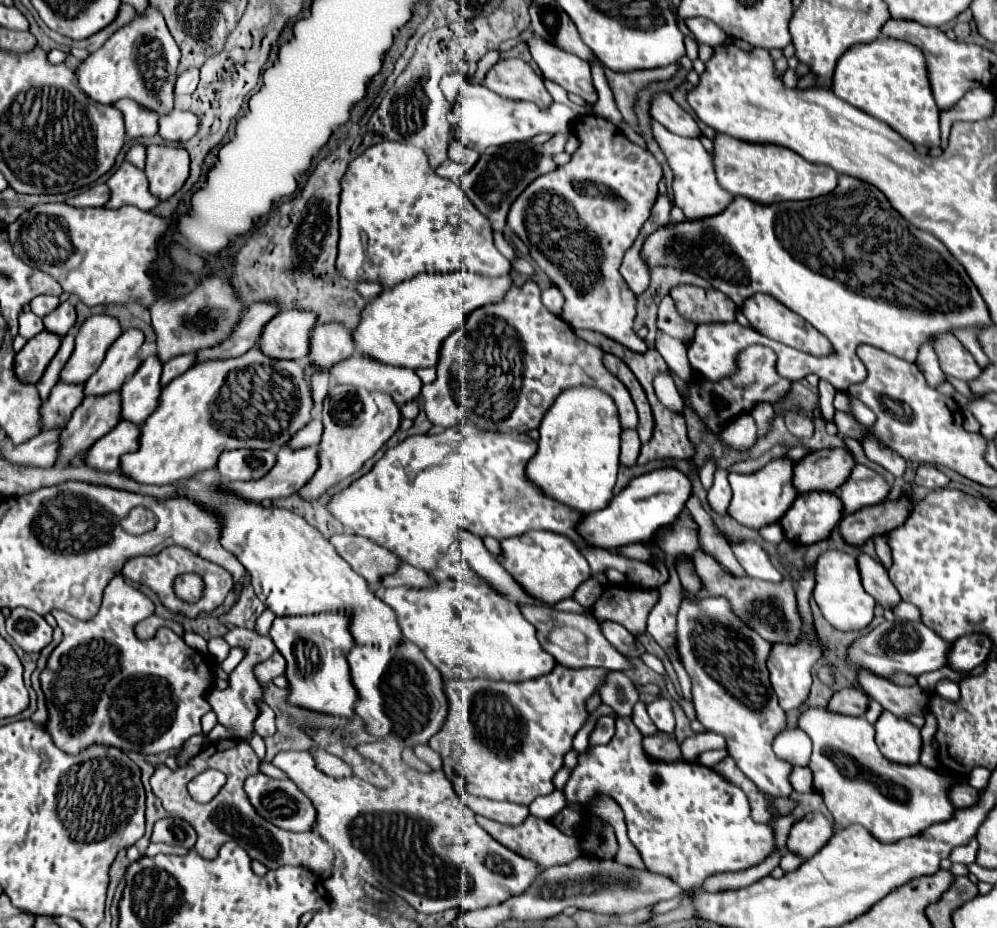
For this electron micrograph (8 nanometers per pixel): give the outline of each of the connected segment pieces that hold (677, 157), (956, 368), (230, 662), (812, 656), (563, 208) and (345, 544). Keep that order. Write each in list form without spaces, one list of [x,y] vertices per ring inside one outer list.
[[[651,119],[651,131],[653,131],[653,137],[655,137],[657,145],[665,153],[671,171],[673,171],[673,185],[671,187],[673,187],[675,205],[679,205],[683,209],[685,217],[687,219],[699,219],[699,217],[709,217],[709,215],[721,213],[733,201],[733,195],[729,191],[725,191],[717,183],[715,171],[713,171],[713,163],[711,163],[711,155],[701,145],[701,141],[699,139],[691,139],[691,137],[675,135],[675,133],[667,131],[655,119]]]
[[[953,333],[937,337],[937,341],[933,341],[933,349],[939,357],[945,375],[971,381],[981,373],[981,367],[975,363],[973,355],[959,343],[959,339]]]
[[[233,647],[231,649],[231,653],[229,653],[229,657],[221,663],[221,669],[225,671],[225,673],[231,673],[241,661],[243,661],[243,657],[247,655],[247,651],[243,649],[243,647]]]
[[[797,641],[797,645],[773,645],[767,667],[771,673],[771,685],[785,711],[797,709],[807,701],[811,689],[811,669],[819,657],[819,641],[809,645],[805,645],[805,641]]]
[[[583,115],[573,123],[573,133],[579,139],[577,151],[571,161],[545,173],[533,181],[521,197],[511,205],[507,225],[523,239],[529,247],[531,259],[551,279],[551,283],[563,293],[565,305],[561,319],[577,329],[599,331],[617,343],[645,353],[645,341],[633,331],[635,319],[635,295],[627,287],[619,273],[625,251],[633,245],[641,225],[647,221],[651,207],[657,199],[657,183],[663,177],[663,169],[649,149],[631,143],[613,123],[597,115]]]
[[[335,535],[329,541],[337,553],[353,567],[353,571],[365,577],[371,585],[377,583],[383,575],[393,573],[401,563],[391,551],[359,535]]]

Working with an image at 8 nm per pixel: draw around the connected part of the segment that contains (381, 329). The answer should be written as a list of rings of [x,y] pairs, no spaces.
[[[467,271],[417,275],[409,281],[385,289],[361,311],[361,321],[353,329],[355,353],[373,357],[383,365],[401,365],[409,369],[435,367],[445,337],[457,331],[463,319],[477,307],[499,301],[511,285],[511,275],[487,279]]]

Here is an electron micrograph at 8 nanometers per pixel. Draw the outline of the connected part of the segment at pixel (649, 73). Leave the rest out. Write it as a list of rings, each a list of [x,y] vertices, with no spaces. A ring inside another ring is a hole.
[[[677,63],[669,67],[659,67],[659,69],[639,69],[639,71],[629,71],[629,73],[617,73],[611,69],[605,69],[609,87],[615,95],[615,103],[623,115],[623,119],[635,129],[635,115],[633,115],[633,103],[635,103],[635,93],[653,81],[667,81],[673,77],[677,71]]]

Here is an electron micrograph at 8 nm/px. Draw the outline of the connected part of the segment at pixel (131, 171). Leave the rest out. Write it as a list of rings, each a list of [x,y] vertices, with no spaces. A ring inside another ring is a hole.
[[[127,161],[121,163],[121,167],[111,175],[107,185],[111,189],[111,199],[107,207],[117,209],[123,205],[135,205],[143,211],[151,211],[161,203],[159,197],[153,197],[153,193],[149,193],[149,181],[145,177],[145,171],[129,165]]]

